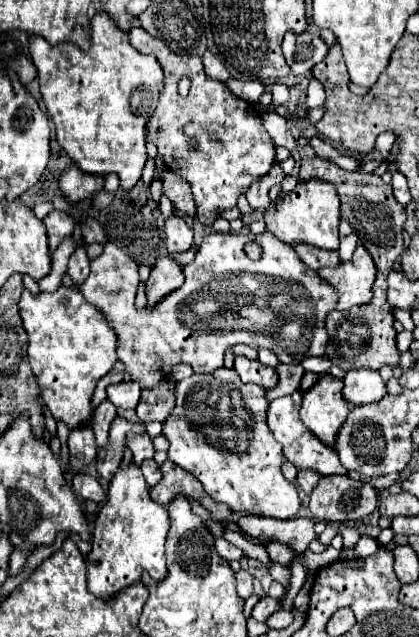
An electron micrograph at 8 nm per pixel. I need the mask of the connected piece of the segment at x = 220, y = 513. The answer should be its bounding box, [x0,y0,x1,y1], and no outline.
[150,460,232,520]

